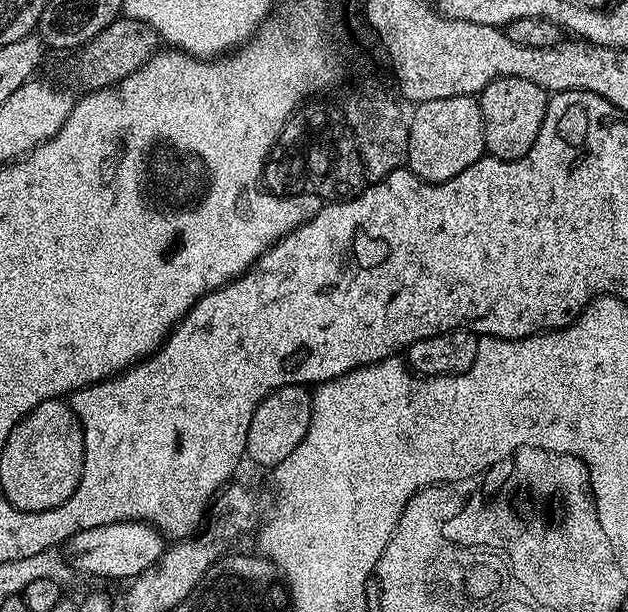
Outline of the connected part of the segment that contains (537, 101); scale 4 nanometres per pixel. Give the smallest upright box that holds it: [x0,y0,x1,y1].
[480,78,547,162]

